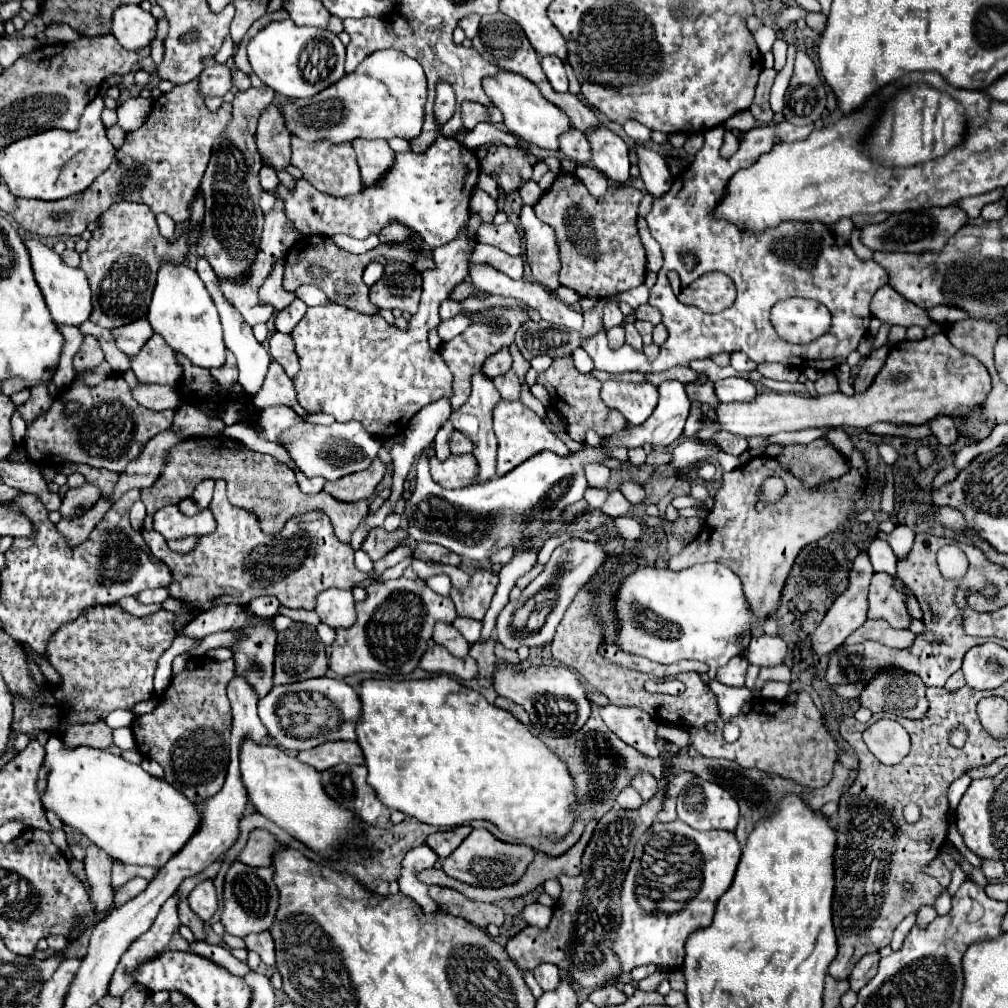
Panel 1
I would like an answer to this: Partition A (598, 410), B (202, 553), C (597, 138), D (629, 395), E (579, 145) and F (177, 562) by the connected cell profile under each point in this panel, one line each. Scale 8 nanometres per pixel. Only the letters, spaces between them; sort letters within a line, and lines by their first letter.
A
B F
C
D
E

